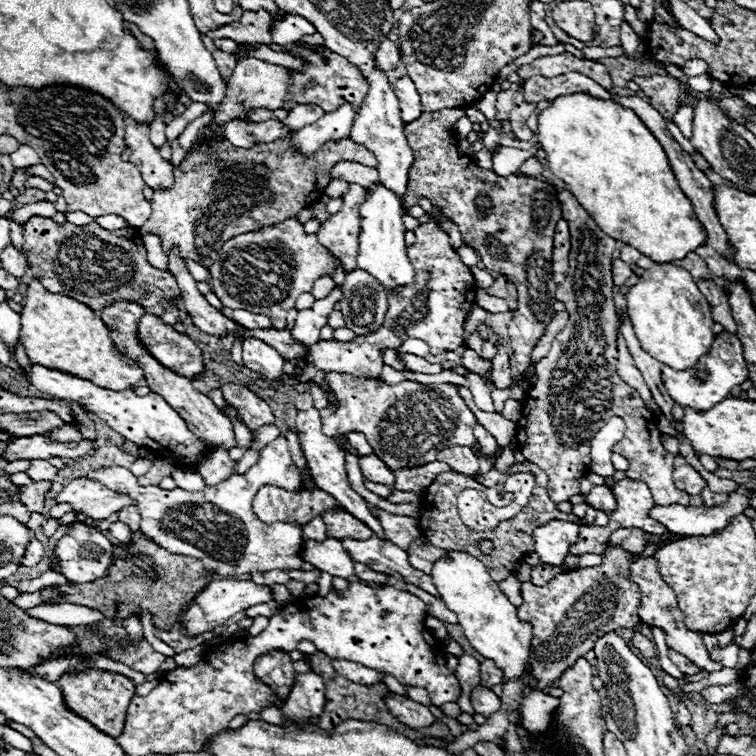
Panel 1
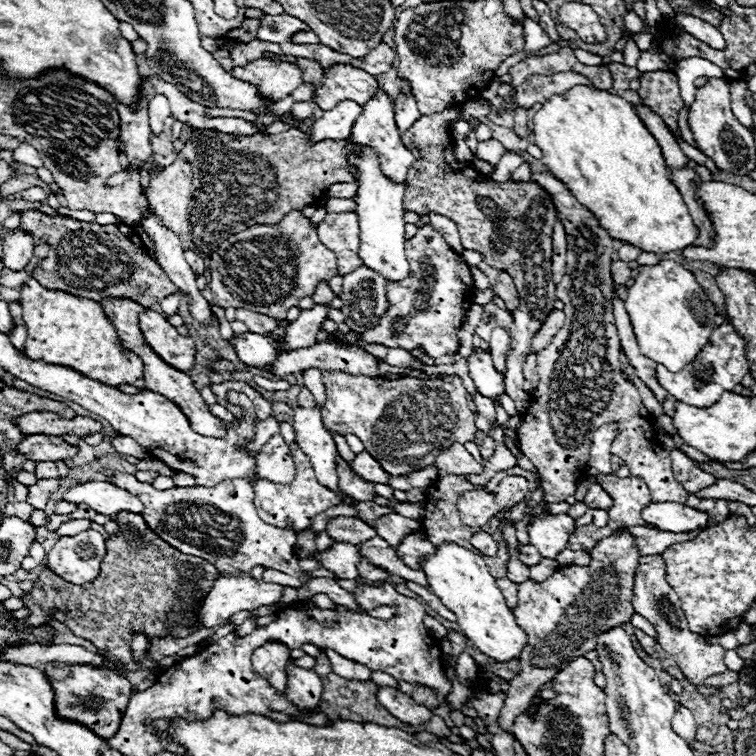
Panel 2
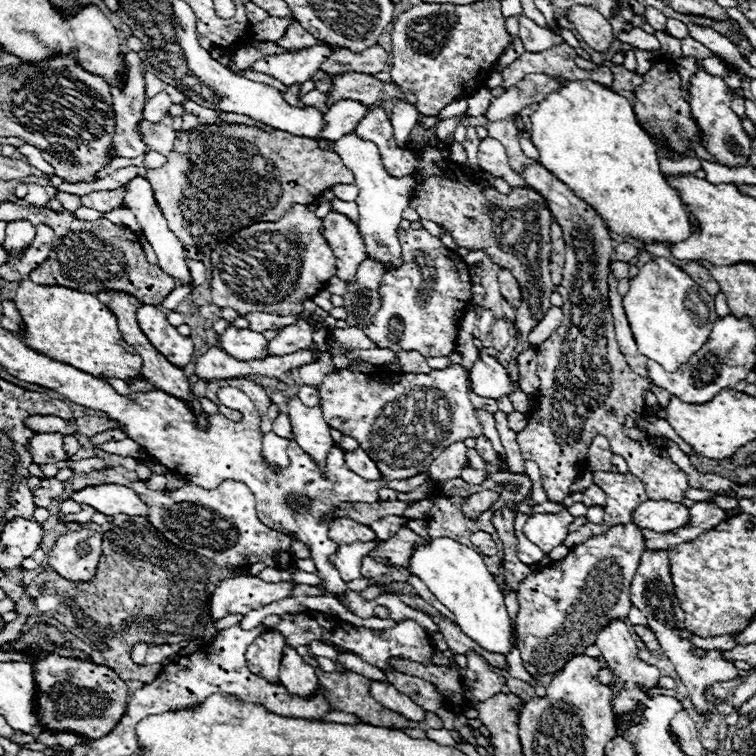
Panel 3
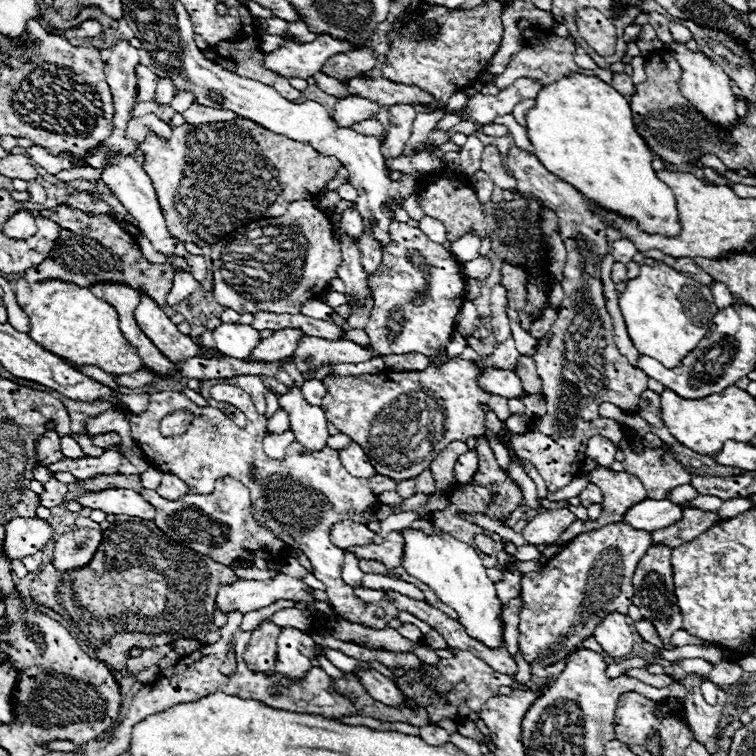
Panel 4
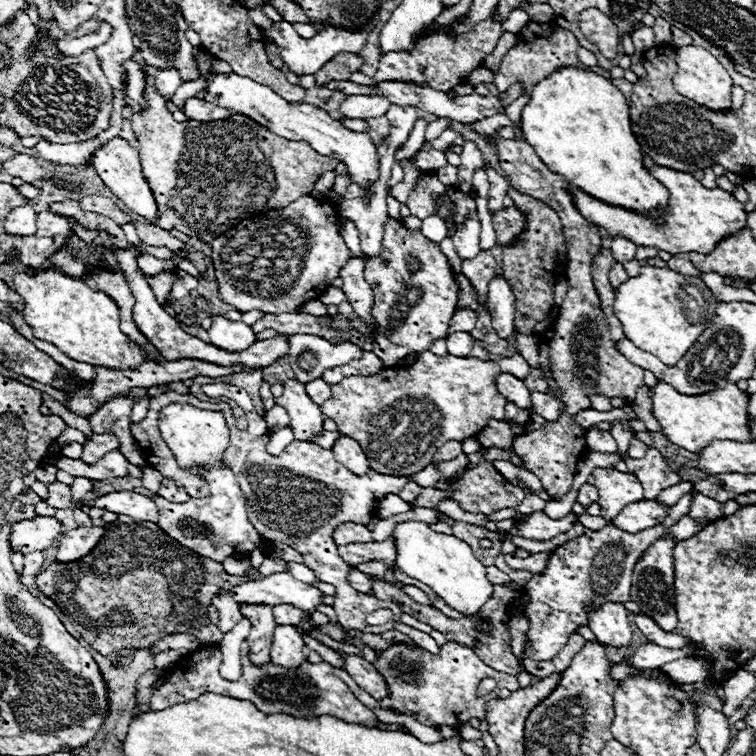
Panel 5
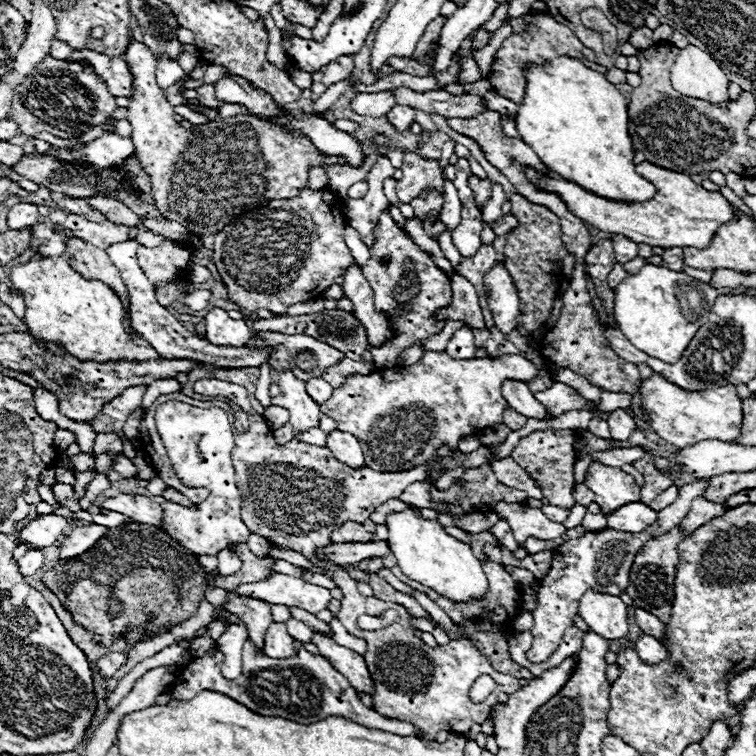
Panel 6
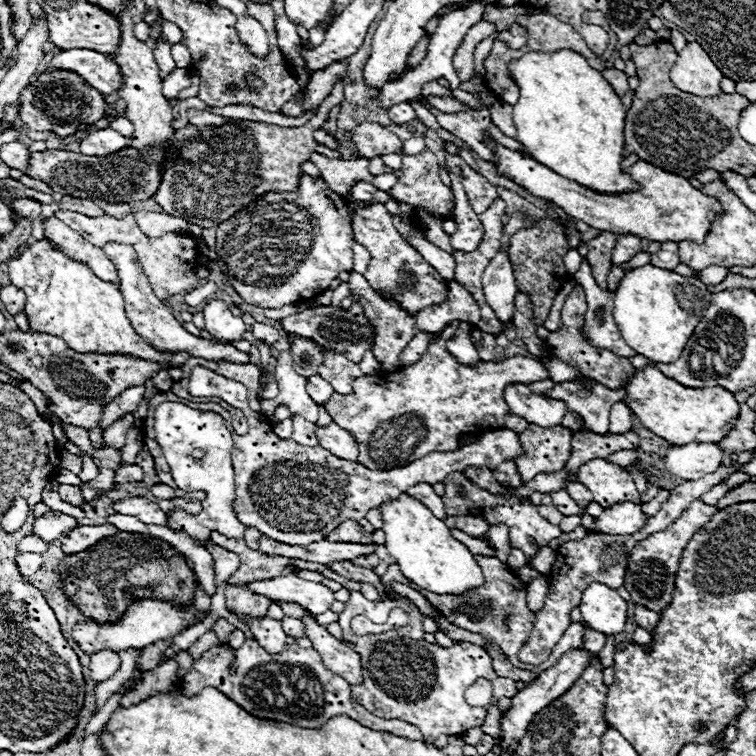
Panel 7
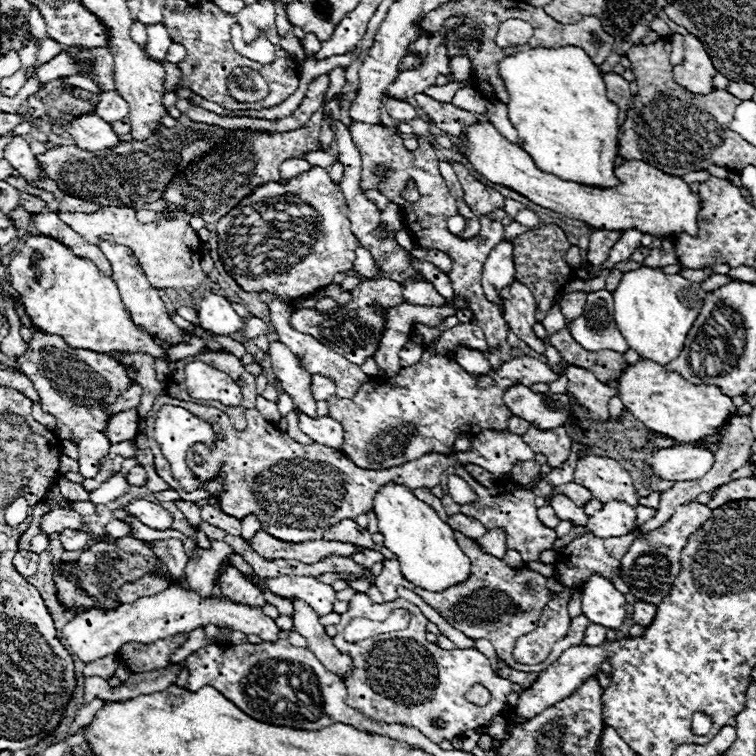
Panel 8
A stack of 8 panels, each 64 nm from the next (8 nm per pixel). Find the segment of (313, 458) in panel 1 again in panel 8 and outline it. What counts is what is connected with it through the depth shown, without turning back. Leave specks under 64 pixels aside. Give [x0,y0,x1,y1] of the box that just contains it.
[256,340,316,422]

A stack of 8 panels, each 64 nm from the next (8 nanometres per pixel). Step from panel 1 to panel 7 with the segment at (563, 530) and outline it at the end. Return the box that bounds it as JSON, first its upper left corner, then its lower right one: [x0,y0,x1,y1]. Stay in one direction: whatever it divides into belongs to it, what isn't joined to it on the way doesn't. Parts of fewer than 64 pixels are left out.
[444,472,562,560]

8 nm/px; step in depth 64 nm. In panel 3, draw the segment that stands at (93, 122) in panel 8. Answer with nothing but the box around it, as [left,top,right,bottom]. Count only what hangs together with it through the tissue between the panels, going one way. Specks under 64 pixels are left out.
[124,176,192,284]

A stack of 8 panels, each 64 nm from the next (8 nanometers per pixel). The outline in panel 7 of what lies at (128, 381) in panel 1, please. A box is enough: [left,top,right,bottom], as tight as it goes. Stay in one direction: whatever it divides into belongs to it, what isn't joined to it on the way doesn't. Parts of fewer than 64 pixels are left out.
[8,238,188,366]

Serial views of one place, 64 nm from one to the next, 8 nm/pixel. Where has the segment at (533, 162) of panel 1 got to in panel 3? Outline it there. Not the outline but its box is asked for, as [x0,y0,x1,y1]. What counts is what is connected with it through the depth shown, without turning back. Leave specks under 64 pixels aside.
[478,140,524,187]

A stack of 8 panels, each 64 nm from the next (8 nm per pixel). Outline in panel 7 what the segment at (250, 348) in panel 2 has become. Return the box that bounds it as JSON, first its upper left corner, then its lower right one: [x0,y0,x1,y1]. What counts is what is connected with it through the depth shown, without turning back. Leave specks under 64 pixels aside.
[204,300,248,342]

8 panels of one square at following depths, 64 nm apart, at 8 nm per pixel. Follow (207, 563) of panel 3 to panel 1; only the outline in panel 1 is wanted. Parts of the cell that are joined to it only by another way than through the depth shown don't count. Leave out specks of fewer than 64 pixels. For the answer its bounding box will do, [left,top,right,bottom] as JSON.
[46,506,212,648]

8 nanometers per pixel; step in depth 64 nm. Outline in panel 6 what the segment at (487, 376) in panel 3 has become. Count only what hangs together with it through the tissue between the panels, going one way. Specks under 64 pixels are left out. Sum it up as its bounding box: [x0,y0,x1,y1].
[502,380,552,420]

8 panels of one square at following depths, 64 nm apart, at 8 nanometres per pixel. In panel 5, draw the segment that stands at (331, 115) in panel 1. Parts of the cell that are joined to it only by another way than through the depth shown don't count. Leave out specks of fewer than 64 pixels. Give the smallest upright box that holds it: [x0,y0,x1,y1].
[342,96,390,118]

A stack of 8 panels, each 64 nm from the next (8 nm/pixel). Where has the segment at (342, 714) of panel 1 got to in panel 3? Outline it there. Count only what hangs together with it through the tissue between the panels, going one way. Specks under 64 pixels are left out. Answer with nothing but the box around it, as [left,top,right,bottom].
[316,668,442,730]

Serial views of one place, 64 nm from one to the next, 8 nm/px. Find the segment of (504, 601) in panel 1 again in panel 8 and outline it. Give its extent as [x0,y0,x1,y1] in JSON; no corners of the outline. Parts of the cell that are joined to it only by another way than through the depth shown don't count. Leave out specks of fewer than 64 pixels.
[372,482,470,592]

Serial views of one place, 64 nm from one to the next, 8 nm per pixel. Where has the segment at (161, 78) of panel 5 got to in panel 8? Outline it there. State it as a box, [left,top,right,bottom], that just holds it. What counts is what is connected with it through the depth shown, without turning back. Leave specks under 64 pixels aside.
[144,24,172,60]

